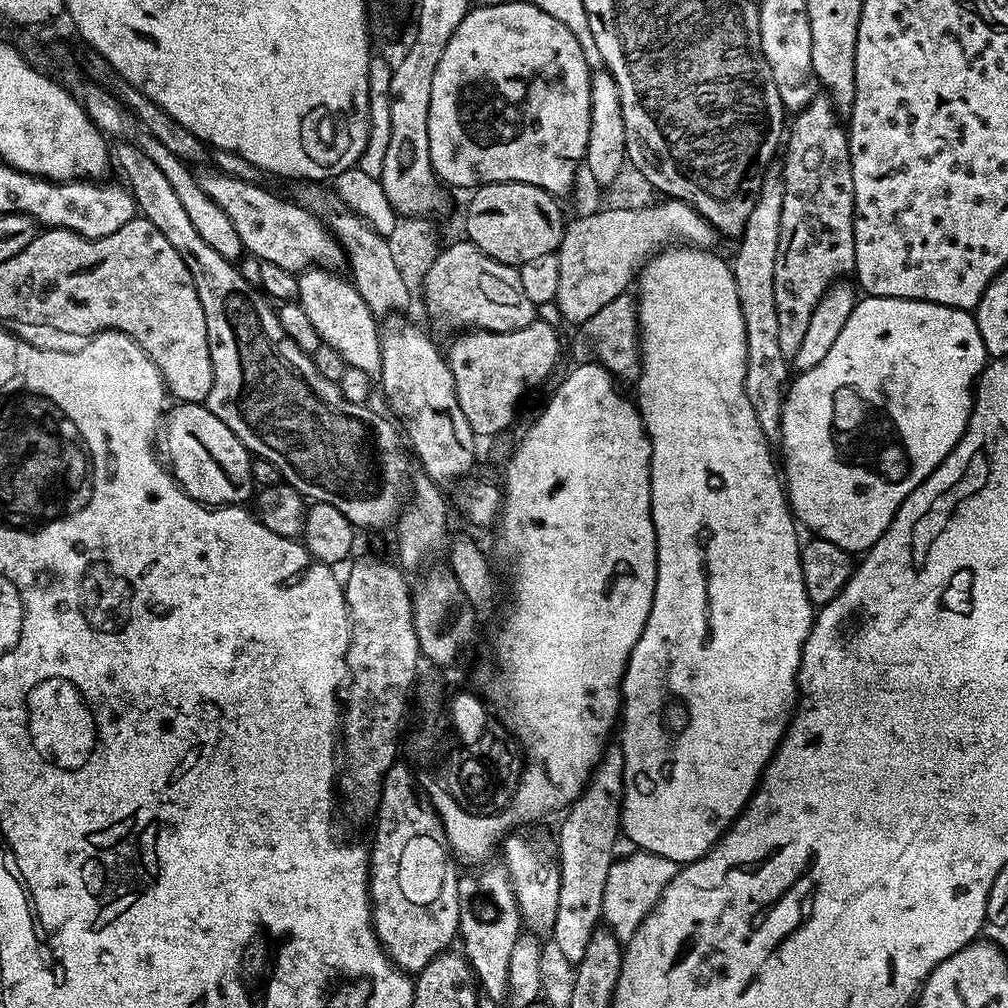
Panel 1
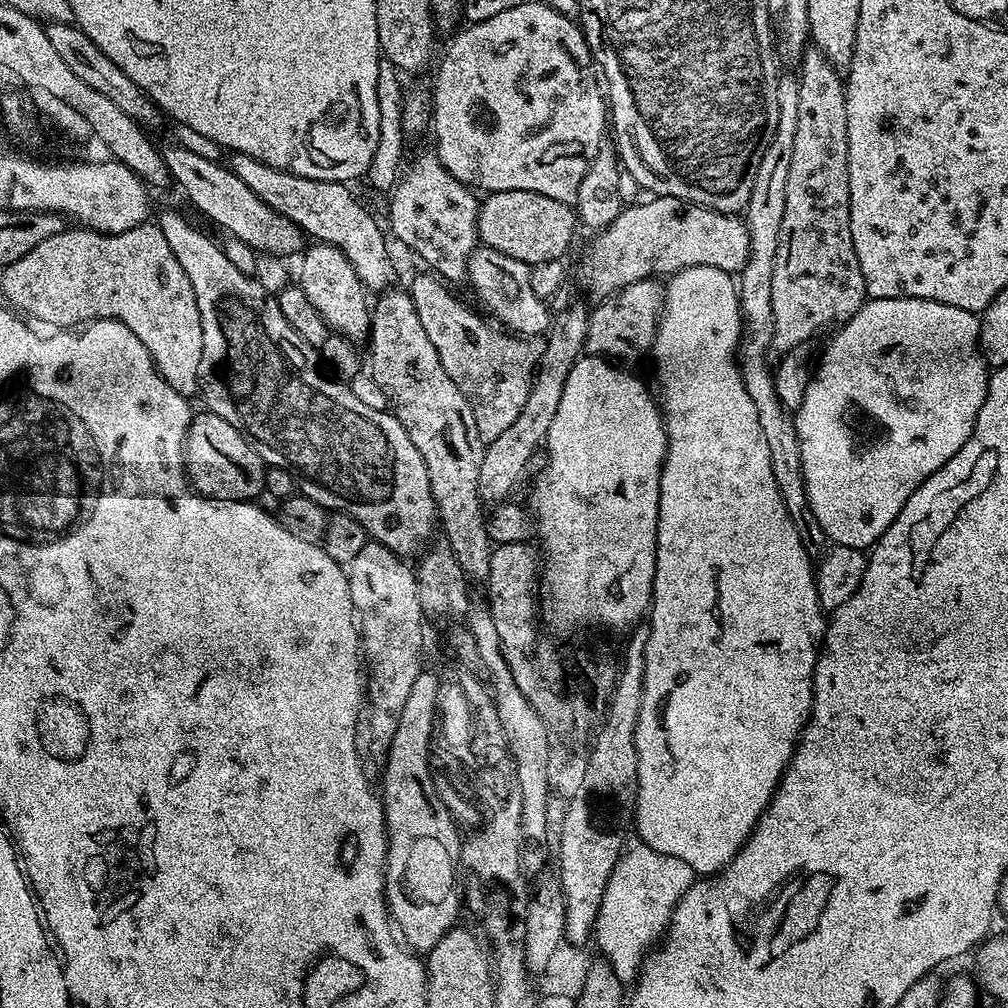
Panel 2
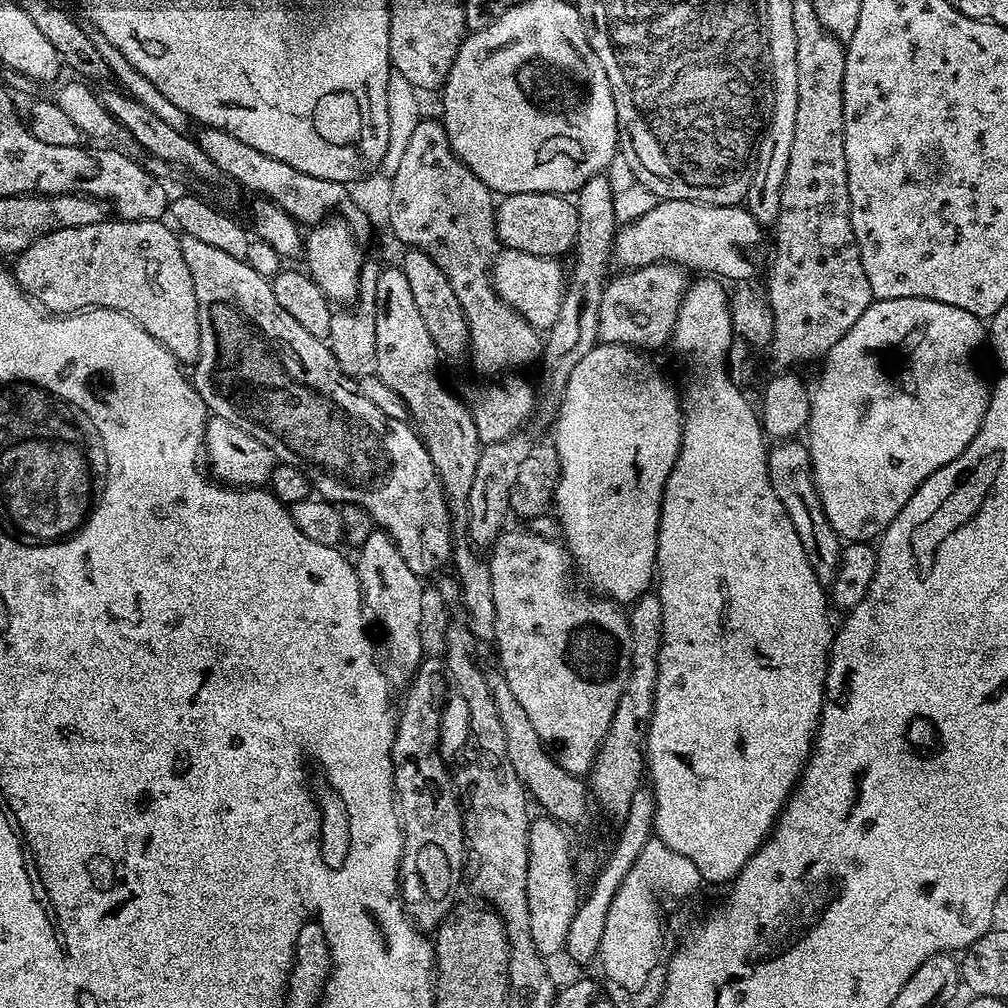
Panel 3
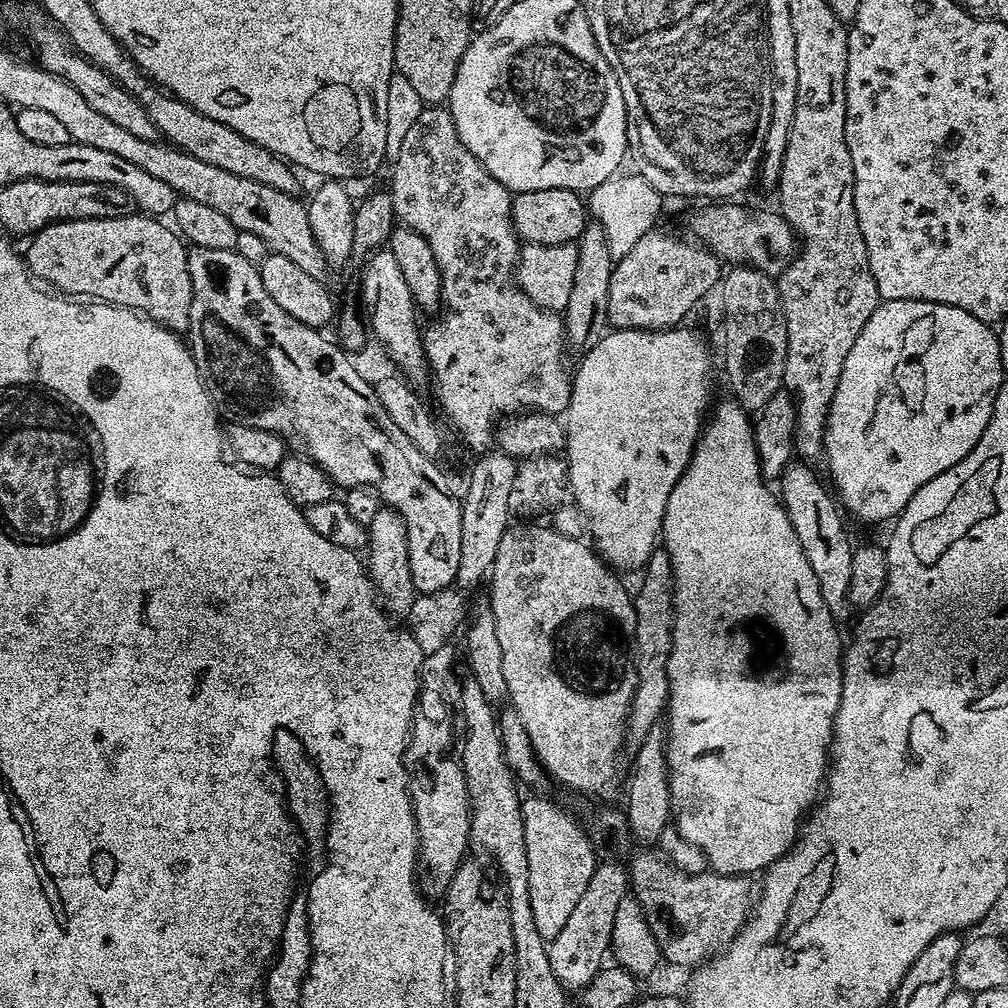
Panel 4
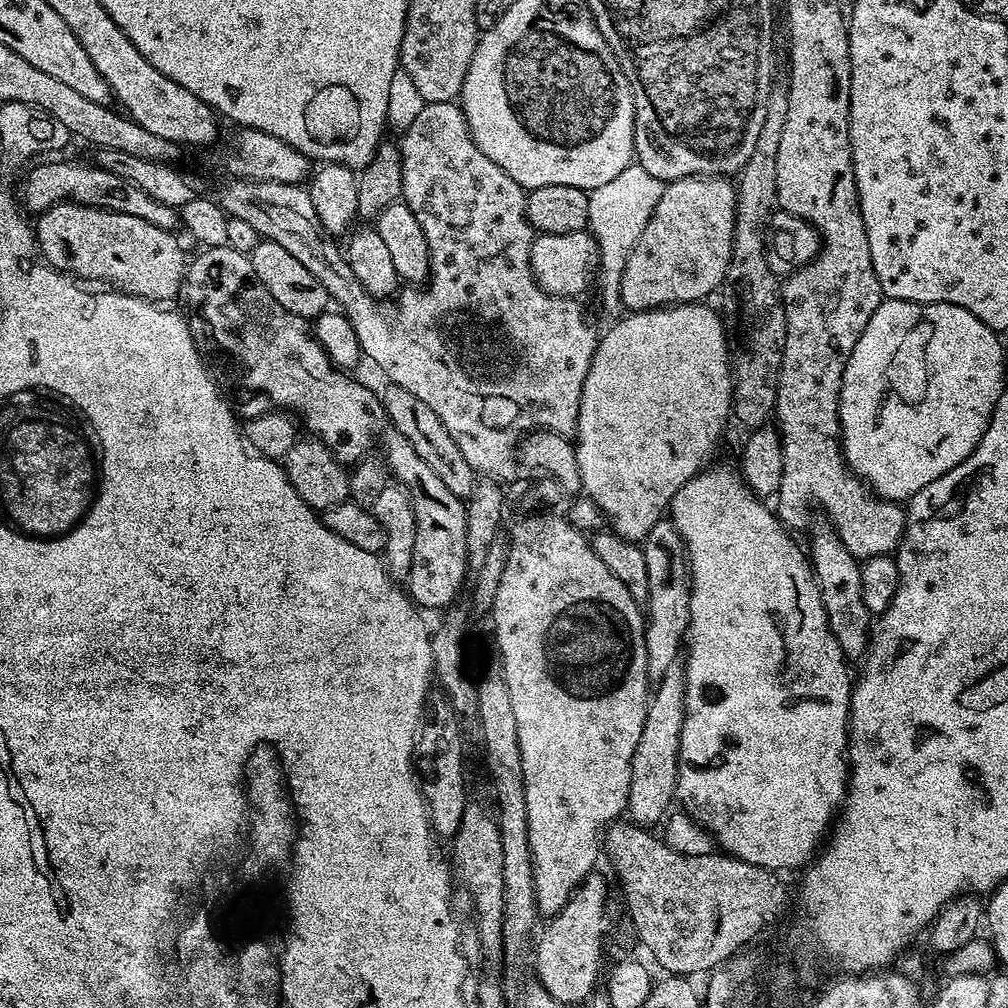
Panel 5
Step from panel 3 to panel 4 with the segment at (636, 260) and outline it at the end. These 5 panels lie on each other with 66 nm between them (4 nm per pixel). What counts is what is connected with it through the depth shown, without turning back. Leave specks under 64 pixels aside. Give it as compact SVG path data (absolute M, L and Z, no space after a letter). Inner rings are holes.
M740 202L708 206L705 212L690 217L688 224L692 227L691 235L721 262L729 260L727 263L732 266L751 266L767 276L779 278L798 251L796 233L779 211L756 212L751 216L742 205L736 203Z

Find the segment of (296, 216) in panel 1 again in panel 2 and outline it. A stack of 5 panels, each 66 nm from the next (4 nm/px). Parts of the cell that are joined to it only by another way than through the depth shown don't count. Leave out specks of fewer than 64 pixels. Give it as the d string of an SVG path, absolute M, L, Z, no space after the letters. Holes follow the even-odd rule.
M172 144L169 148L165 147L163 153L164 161L174 184L176 180L177 186L188 195L193 206L208 219L213 220L214 223L221 224L227 235L248 243L257 253L276 253L277 256L283 258L288 256L287 252L292 252L296 247L298 247L297 249L301 247L302 233L300 228L290 218L276 212L258 194L252 192L250 186L246 186L246 182L242 182L242 178L238 178L238 174L232 172L231 167L224 165L223 168L218 161L211 160L210 157L203 156L202 153L195 152L194 149L187 148L184 144Z

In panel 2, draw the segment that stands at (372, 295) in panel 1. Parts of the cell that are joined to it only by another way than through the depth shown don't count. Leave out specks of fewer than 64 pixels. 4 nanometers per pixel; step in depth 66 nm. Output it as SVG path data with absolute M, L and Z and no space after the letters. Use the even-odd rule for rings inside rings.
M241 152L231 153L230 159L232 172L238 174L238 178L242 178L242 182L246 182L246 186L250 186L250 190L276 212L290 218L301 233L308 235L309 232L313 241L333 244L342 250L367 291L382 292L397 281L386 251L385 229L380 228L377 220L356 200L345 183L338 180L315 180L293 172L284 172Z

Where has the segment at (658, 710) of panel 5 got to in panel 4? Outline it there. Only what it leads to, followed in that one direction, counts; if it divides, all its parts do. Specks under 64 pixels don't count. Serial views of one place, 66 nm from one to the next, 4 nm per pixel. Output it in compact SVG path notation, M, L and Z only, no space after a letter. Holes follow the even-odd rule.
M657 726L646 734L642 746L635 749L634 756L636 761L632 764L632 773L627 773L626 784L628 780L628 797L622 803L622 811L628 818L628 832L636 840L641 840L641 845L648 846L656 842L664 827L670 824L670 815L672 812L672 803L670 802L670 782L668 781L668 763L666 762L666 732L663 727Z

